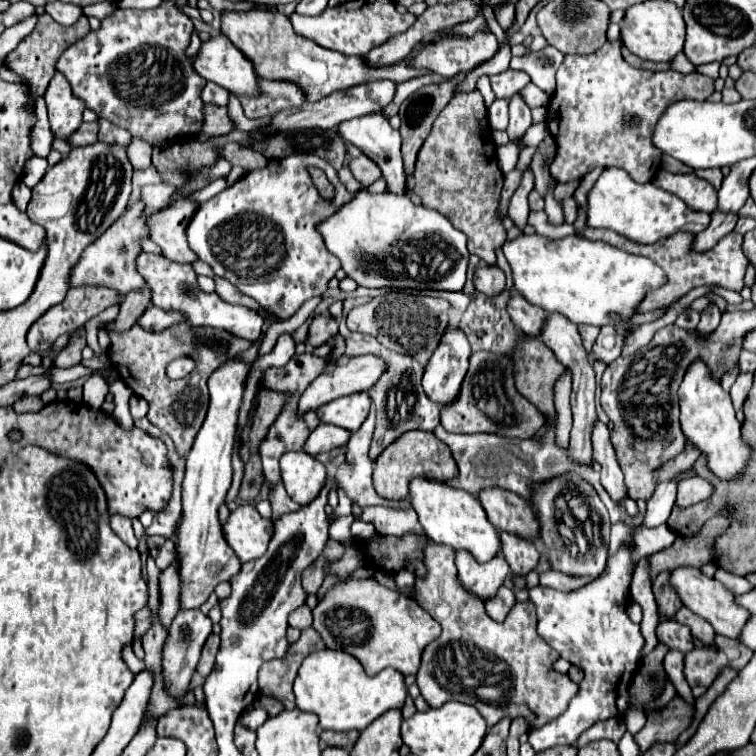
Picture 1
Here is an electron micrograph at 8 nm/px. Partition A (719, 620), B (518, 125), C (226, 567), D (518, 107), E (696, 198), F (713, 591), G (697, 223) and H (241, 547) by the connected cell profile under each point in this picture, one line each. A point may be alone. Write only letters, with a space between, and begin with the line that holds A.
A F
B D
C
E
G
H

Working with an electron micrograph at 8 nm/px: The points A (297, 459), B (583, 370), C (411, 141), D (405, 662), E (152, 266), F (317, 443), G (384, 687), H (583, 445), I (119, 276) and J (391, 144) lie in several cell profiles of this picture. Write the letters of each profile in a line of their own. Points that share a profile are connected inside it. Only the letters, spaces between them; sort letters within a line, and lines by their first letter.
A
B H
C
D
E
F
G
I
J

